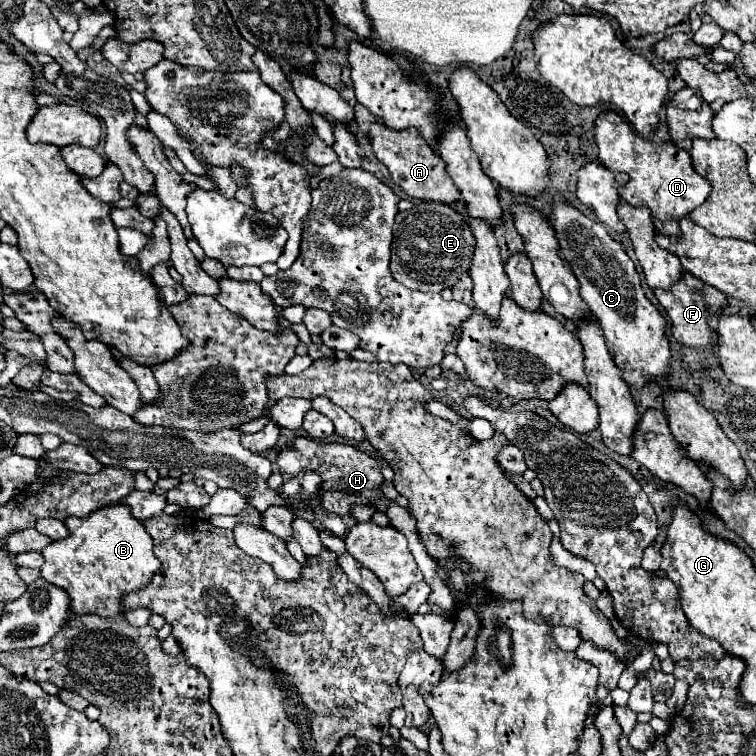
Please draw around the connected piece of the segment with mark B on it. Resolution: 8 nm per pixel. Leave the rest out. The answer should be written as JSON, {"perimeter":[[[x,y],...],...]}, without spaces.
{"perimeter":[[[117,502],[95,510],[91,518],[67,518],[65,526],[69,536],[53,540],[41,550],[45,558],[41,576],[69,594],[75,616],[99,614],[101,618],[109,618],[119,614],[121,596],[145,586],[161,566],[153,554],[153,538],[145,532],[145,526],[131,516],[127,504]]]}

